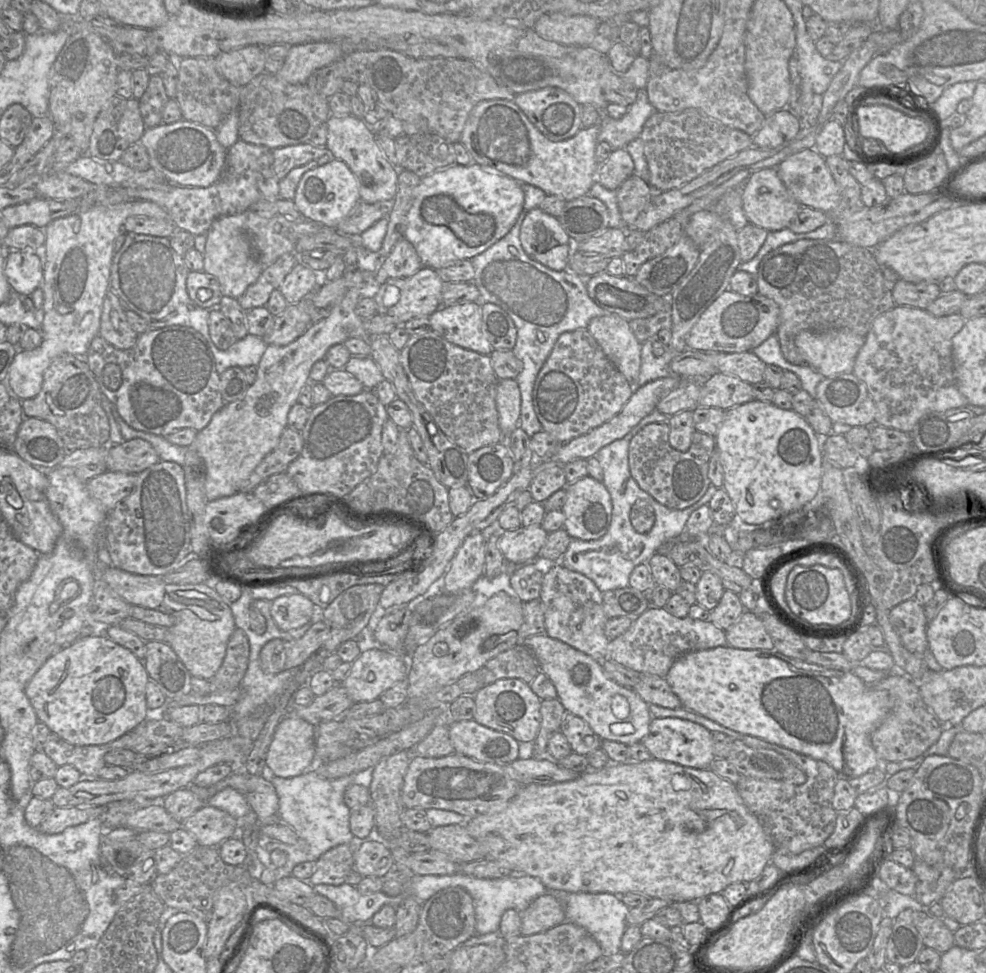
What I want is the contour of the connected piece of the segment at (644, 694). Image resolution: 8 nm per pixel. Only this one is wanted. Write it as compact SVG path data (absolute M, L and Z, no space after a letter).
M640 674L633 690L647 703L669 709L682 707L680 699L665 680L656 675Z

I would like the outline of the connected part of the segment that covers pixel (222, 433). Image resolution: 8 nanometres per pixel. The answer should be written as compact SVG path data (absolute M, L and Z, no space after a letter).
M349 289L336 304L330 315L312 324L293 342L285 346L268 344L257 365L257 377L244 396L225 403L211 418L208 425L198 431L193 446L206 468L205 496L207 501L240 492L243 483L257 465L275 449L284 429L288 426L288 413L298 402L302 388L310 381L309 374L315 362L325 357L327 350L349 338L367 338L363 319L356 313L361 289Z

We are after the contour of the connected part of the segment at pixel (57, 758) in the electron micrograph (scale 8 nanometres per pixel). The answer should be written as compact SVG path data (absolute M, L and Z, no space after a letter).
M132 732L104 745L75 746L50 734L44 753L58 766L72 765L83 778L97 778L106 765L104 756L117 749L131 749Z

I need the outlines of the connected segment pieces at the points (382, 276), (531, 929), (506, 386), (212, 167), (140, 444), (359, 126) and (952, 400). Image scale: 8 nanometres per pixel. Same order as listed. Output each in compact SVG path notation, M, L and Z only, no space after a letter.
M402 237L378 265L375 271L375 282L381 285L388 279L409 277L422 266L413 245Z
M545 894L536 898L521 913L521 935L544 932L566 921L565 907L554 896Z
M501 379L496 388L496 407L503 439L519 425L521 397L515 379Z
M181 119L172 124L146 128L139 141L147 150L150 167L159 172L167 182L182 187L208 187L221 176L225 164L225 149L217 140L214 130L198 123Z
M141 438L108 445L106 464L110 471L137 474L159 461L160 458L152 445Z
M331 114L326 126L326 147L333 157L343 161L356 177L360 200L367 203L392 200L397 192L398 168L385 157L377 143L373 128L352 114Z
M898 305L874 319L856 356L853 374L864 382L875 404L875 424L910 433L918 420L927 413L968 406L967 398L956 386L952 353L952 339L965 322L959 313L936 317L926 309Z

